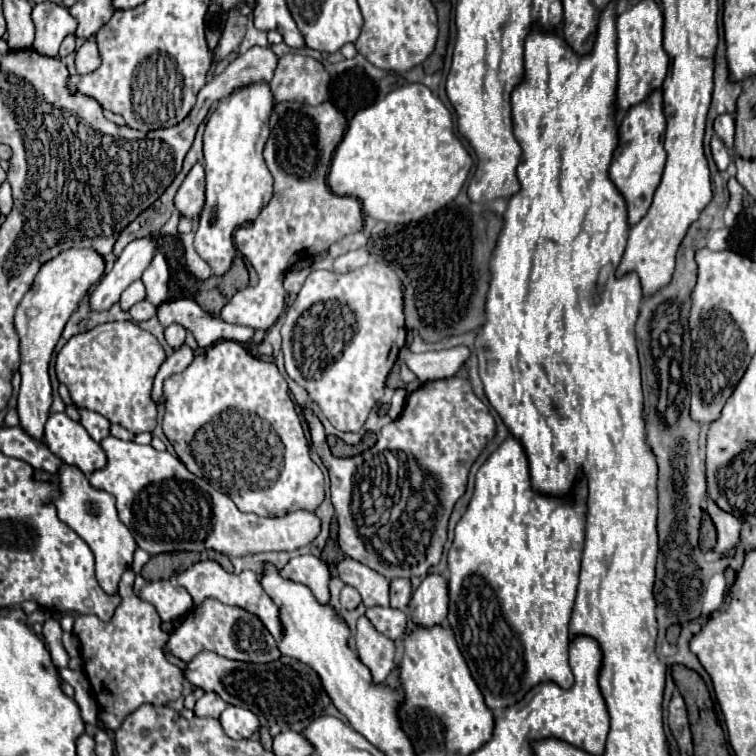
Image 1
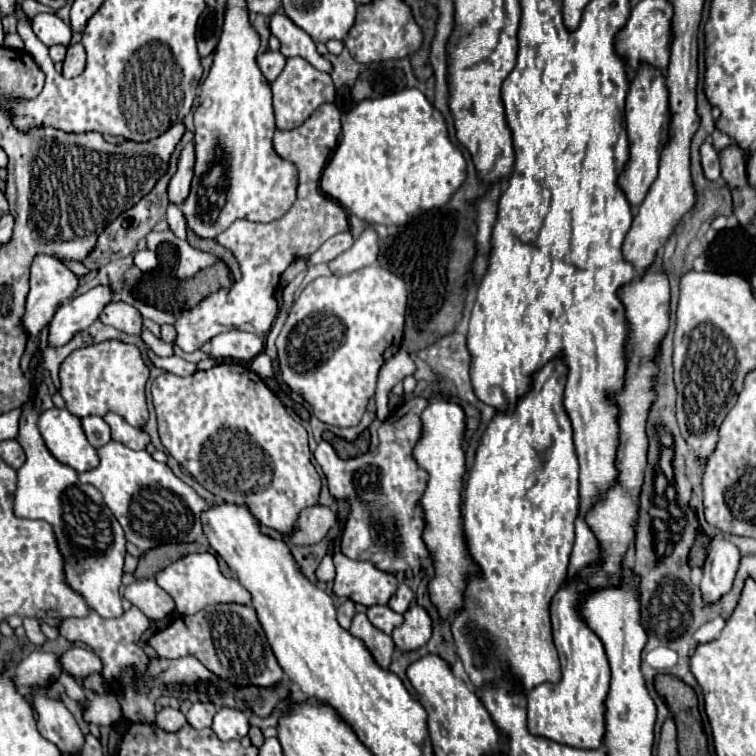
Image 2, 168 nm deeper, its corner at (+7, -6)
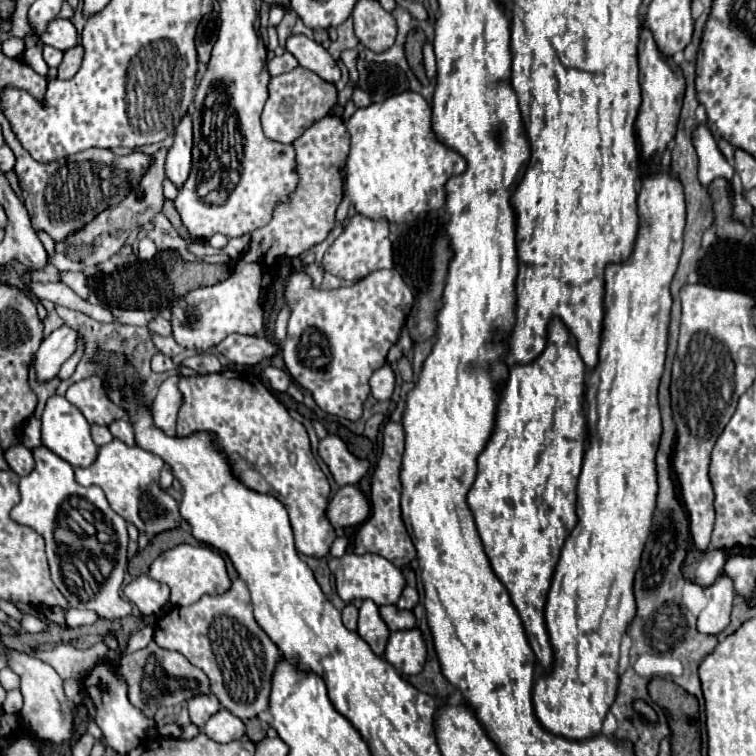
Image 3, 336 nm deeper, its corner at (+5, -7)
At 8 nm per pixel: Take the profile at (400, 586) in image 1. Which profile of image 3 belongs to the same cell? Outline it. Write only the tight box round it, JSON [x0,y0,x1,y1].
[397,587,417,609]

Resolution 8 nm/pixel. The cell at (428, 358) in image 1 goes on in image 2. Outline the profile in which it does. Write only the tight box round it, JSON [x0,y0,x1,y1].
[375,350,415,422]

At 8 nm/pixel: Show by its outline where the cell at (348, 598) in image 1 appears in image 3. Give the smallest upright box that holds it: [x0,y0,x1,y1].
[343,603,357,631]

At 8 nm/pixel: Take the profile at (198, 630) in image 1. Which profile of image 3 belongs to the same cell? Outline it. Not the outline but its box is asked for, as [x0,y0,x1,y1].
[153,579,281,721]

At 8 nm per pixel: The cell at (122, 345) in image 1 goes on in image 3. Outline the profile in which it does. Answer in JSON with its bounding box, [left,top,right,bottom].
[65,373,125,425]

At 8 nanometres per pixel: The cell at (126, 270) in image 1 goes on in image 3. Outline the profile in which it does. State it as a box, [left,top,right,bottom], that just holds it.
[35,325,79,381]

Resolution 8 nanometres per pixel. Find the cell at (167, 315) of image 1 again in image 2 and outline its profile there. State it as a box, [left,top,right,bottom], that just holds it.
[201,330,263,362]

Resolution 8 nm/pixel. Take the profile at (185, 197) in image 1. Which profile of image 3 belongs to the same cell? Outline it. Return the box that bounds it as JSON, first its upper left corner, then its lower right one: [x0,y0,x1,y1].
[165,115,193,187]

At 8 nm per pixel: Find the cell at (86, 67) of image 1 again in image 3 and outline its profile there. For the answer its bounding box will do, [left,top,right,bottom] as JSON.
[59,45,83,79]

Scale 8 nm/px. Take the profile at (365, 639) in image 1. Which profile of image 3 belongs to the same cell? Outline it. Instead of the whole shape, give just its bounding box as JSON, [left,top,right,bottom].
[357,601,389,655]

